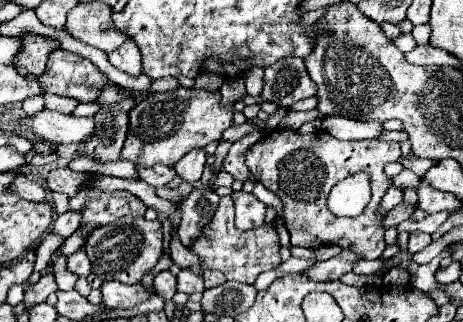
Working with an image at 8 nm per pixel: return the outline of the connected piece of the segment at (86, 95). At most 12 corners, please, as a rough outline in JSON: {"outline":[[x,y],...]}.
{"outline":[[57,48],[45,94],[95,102],[109,80],[93,62]]}

